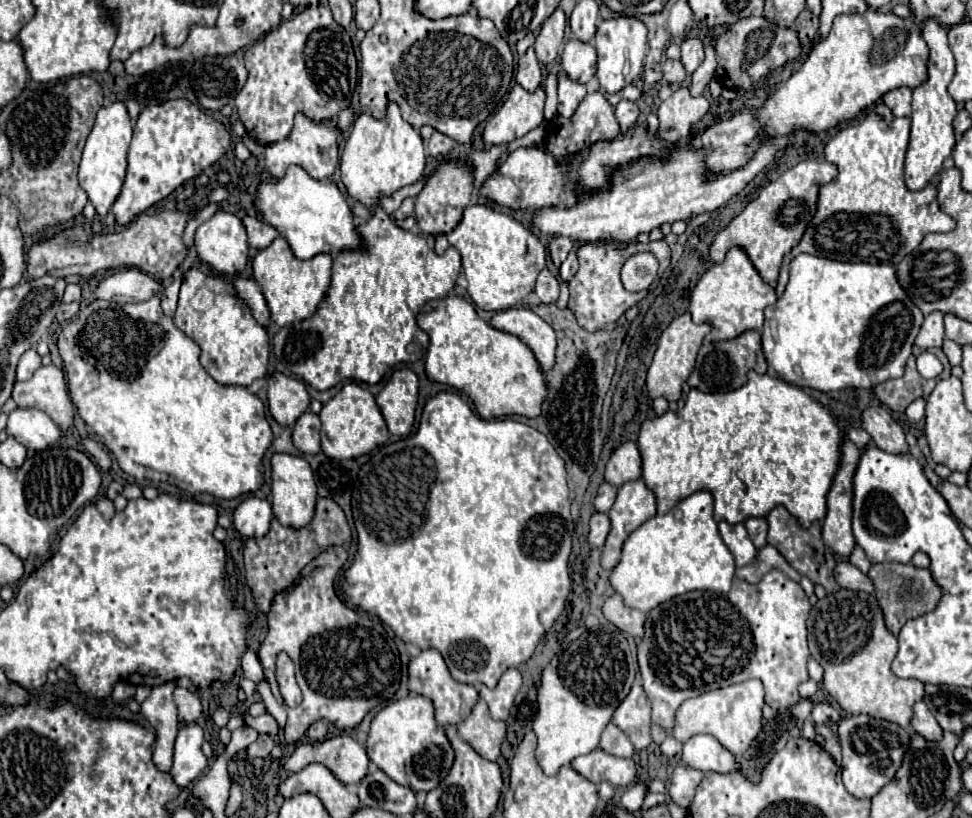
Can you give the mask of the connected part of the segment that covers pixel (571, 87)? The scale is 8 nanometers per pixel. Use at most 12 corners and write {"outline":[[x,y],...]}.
{"outline":[[559,74],[559,114],[571,116],[585,86]]}

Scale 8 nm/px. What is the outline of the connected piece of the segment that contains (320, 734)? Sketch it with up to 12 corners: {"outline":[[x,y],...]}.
{"outline":[[317,720],[309,726],[307,738],[311,742],[327,736],[327,722]]}

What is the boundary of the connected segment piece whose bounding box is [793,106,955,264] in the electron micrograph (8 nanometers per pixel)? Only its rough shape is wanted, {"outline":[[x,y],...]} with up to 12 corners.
{"outline":[[871,108],[825,146],[837,178],[793,256],[899,264],[949,232],[903,180],[909,118]]}

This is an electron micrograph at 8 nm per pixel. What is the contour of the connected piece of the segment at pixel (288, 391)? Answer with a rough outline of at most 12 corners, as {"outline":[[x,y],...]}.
{"outline":[[273,372],[271,416],[289,426],[309,408],[301,380]]}

